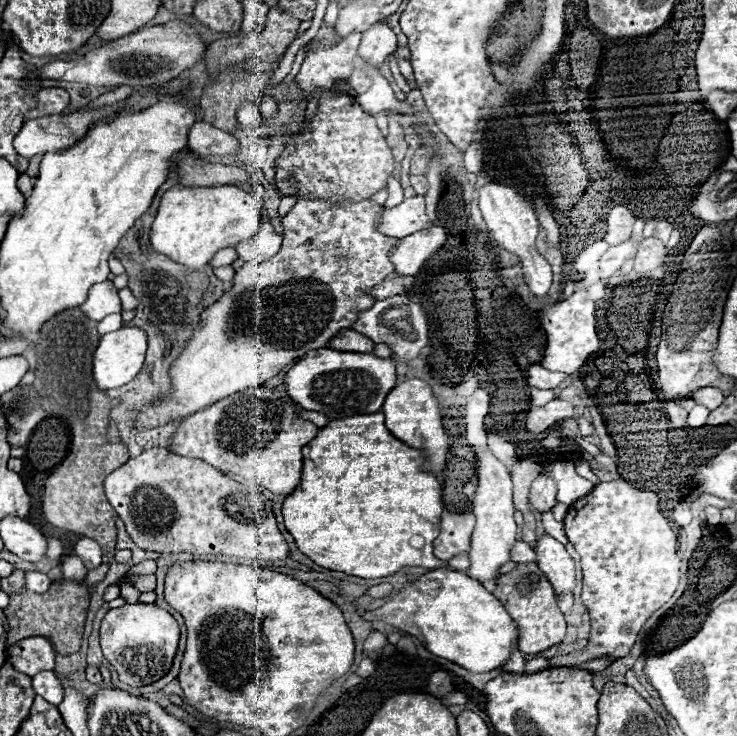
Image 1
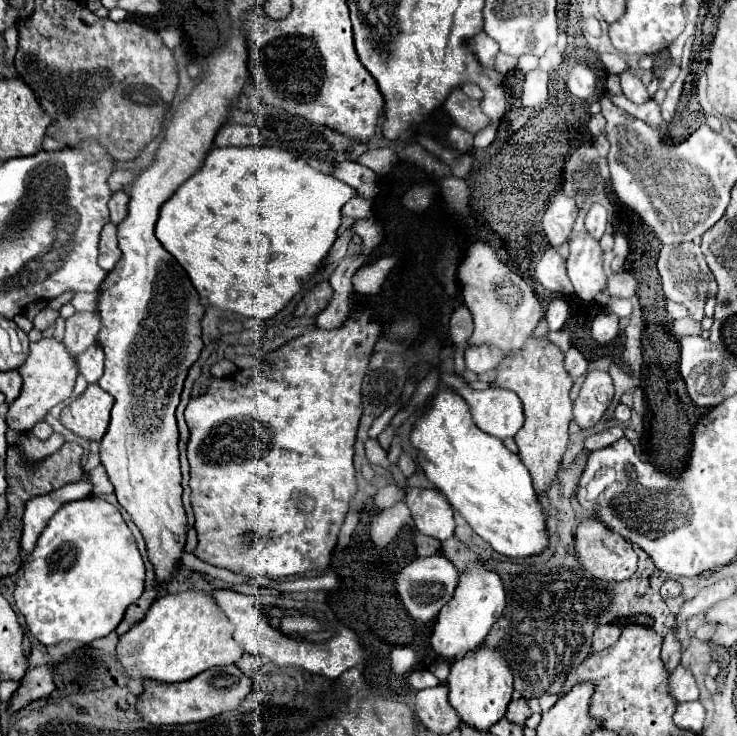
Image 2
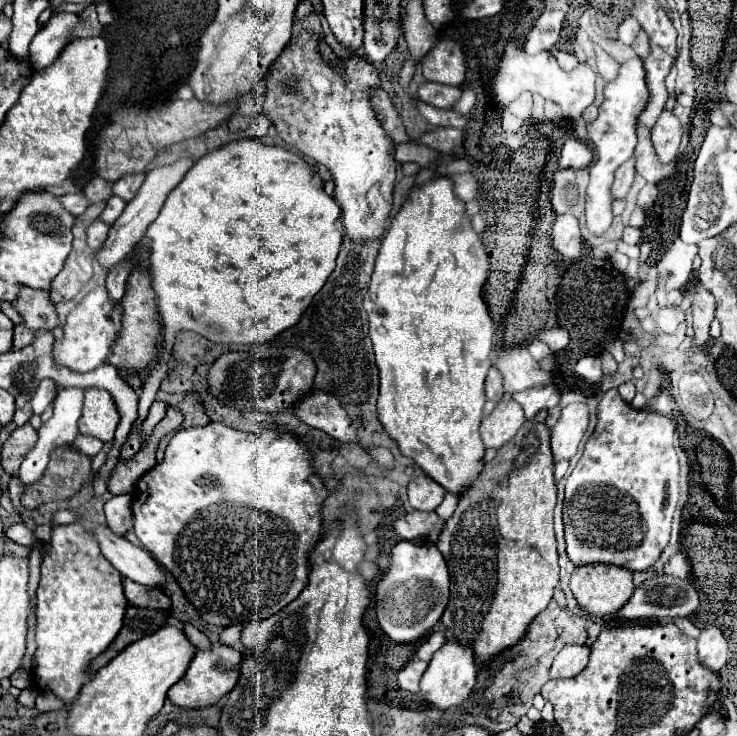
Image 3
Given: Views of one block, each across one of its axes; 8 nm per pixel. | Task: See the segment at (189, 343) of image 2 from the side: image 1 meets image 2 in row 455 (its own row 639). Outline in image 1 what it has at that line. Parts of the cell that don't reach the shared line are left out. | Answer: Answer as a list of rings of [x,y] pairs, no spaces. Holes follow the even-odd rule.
[[[124,604],[122,608],[112,608],[104,616],[100,628],[100,646],[122,682],[130,686],[148,686],[166,676],[172,668],[178,636],[178,622],[164,608],[154,604]]]

